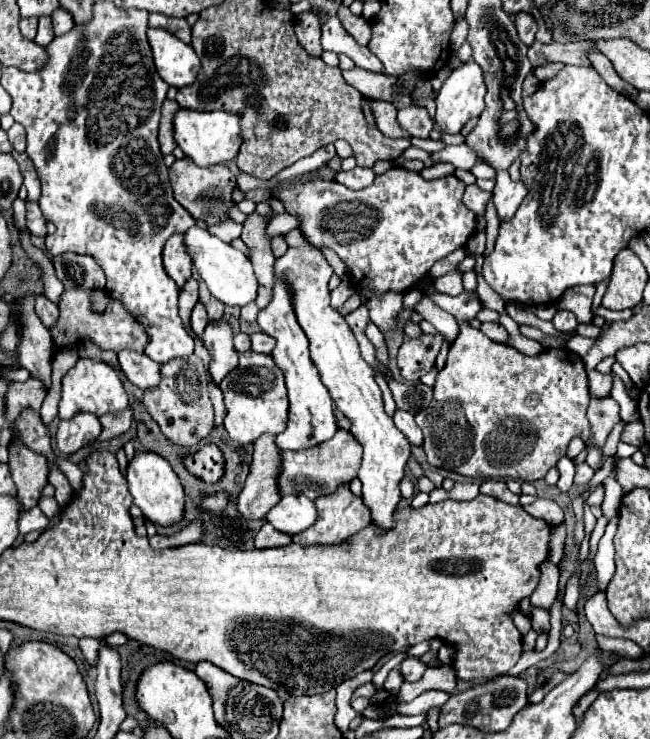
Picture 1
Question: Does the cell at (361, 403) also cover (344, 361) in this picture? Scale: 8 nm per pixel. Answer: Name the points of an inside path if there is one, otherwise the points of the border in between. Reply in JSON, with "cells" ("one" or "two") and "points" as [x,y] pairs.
{"cells":"one","points":[[348,382]]}

